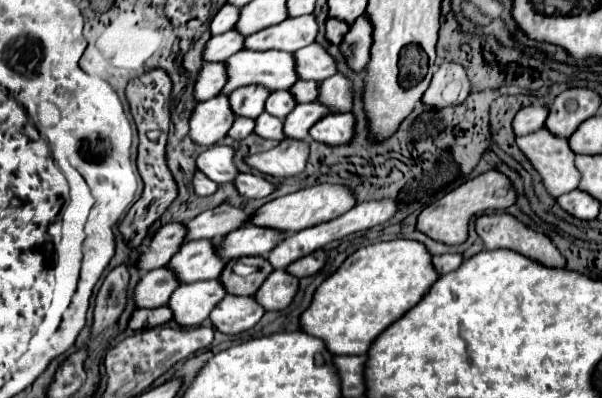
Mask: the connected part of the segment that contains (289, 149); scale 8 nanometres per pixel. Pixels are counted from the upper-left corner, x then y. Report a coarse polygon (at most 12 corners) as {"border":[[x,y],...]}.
{"border":[[282,139],[266,153],[248,157],[264,175],[290,177],[304,171],[310,145]]}

